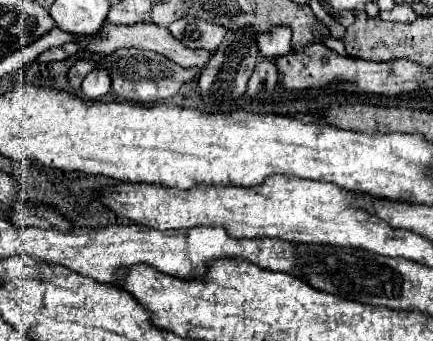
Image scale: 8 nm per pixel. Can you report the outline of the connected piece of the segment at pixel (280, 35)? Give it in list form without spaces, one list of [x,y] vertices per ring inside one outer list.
[[[276,27],[276,29],[270,29],[268,33],[258,35],[260,55],[282,57],[290,53],[290,39],[292,39],[292,33],[290,29],[284,29],[284,27]]]

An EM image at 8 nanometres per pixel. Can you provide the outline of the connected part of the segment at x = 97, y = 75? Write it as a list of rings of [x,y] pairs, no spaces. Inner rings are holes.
[[[94,69],[86,75],[86,79],[80,87],[80,95],[86,101],[98,101],[110,91],[110,85],[112,85],[112,81],[108,81],[108,73],[104,73],[104,69]]]

